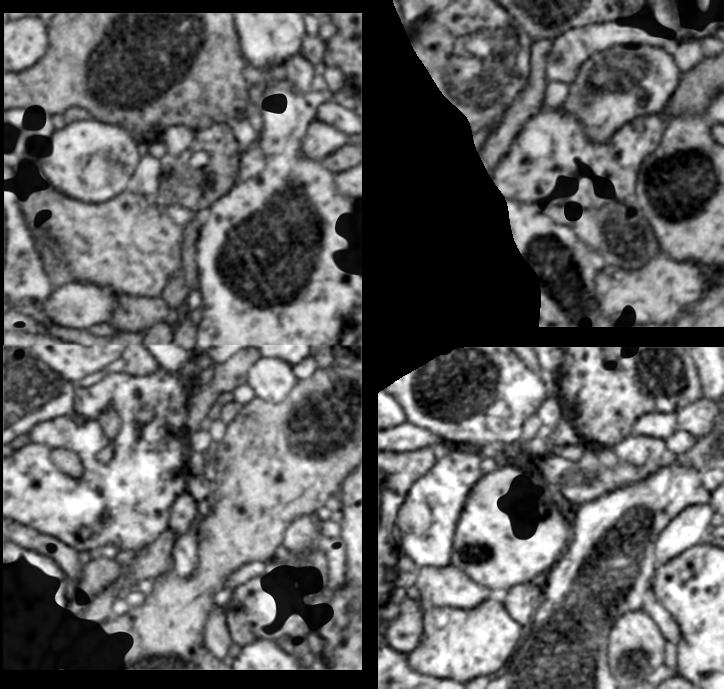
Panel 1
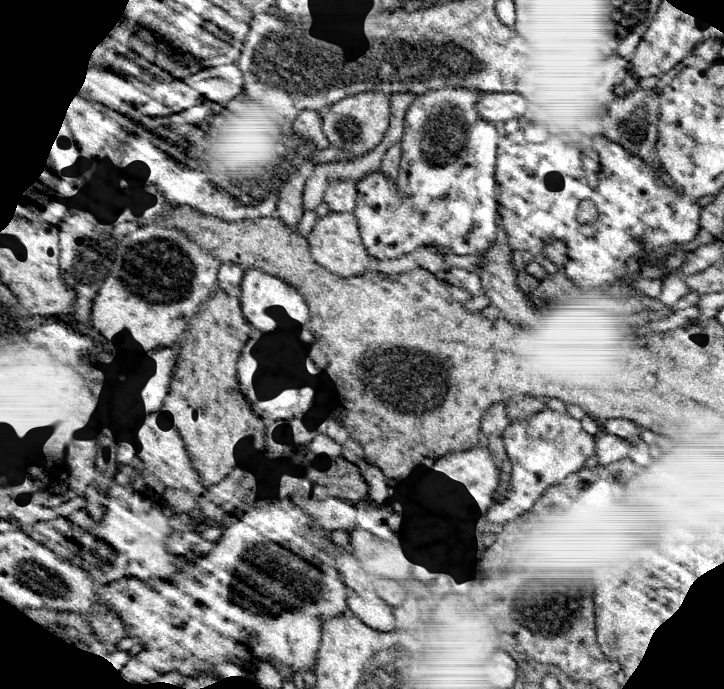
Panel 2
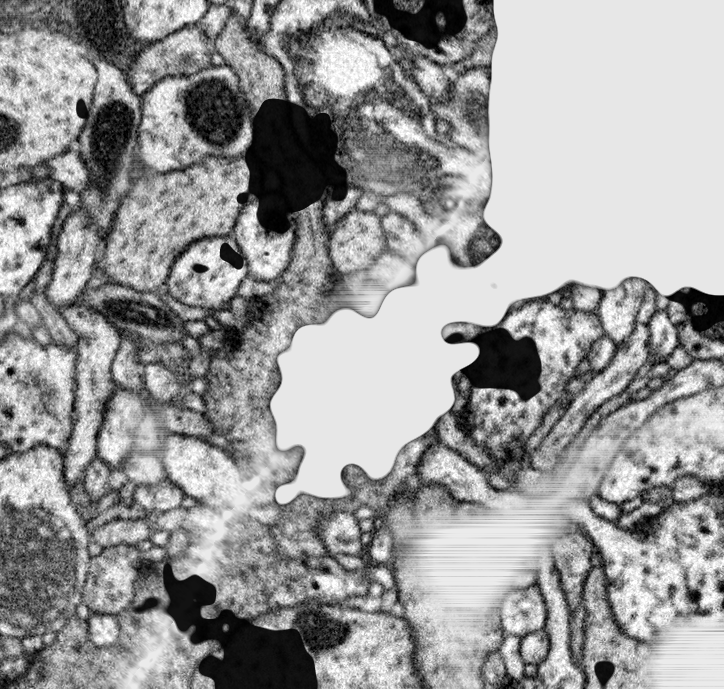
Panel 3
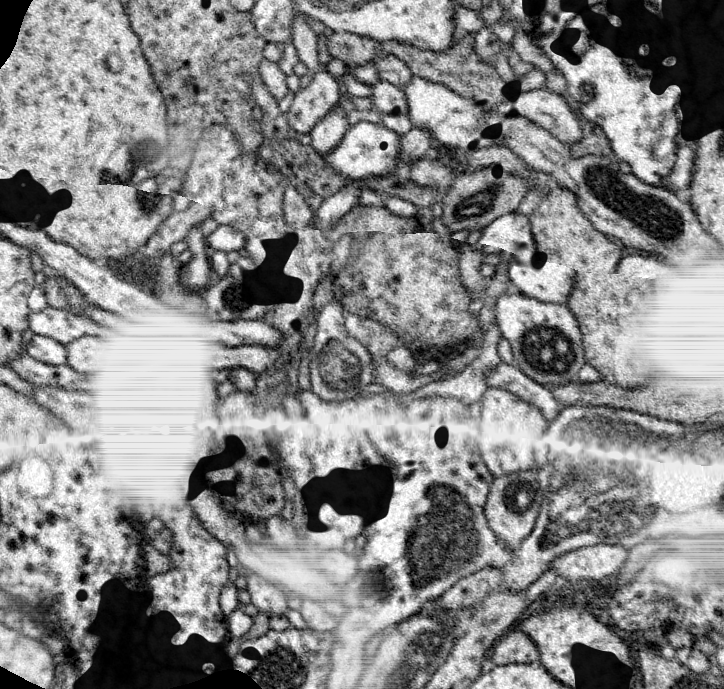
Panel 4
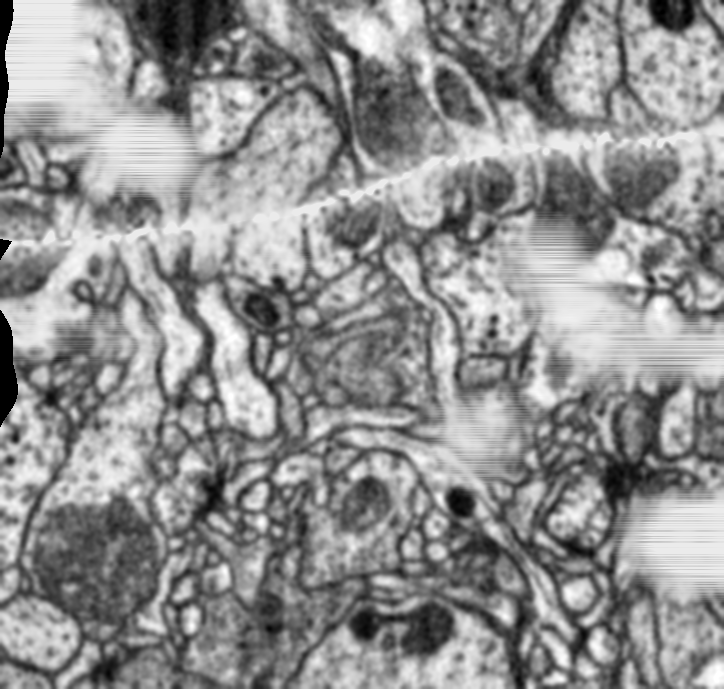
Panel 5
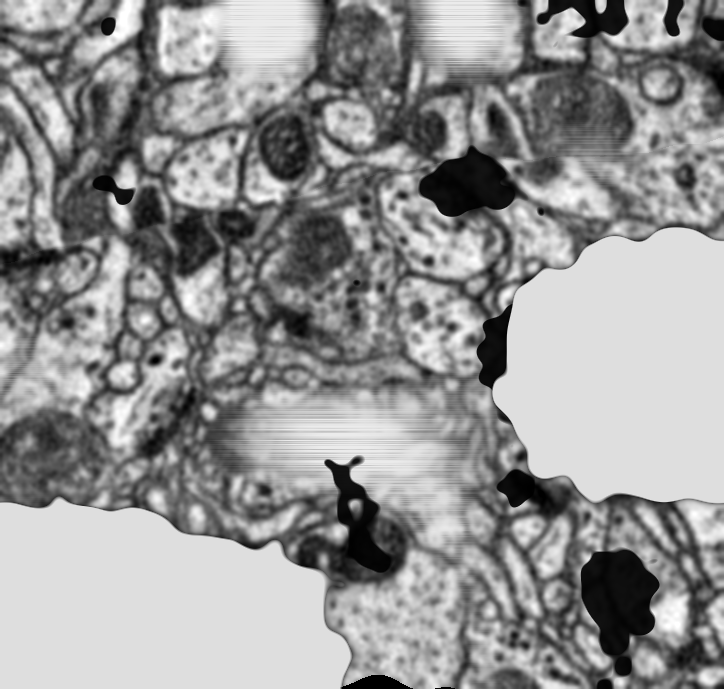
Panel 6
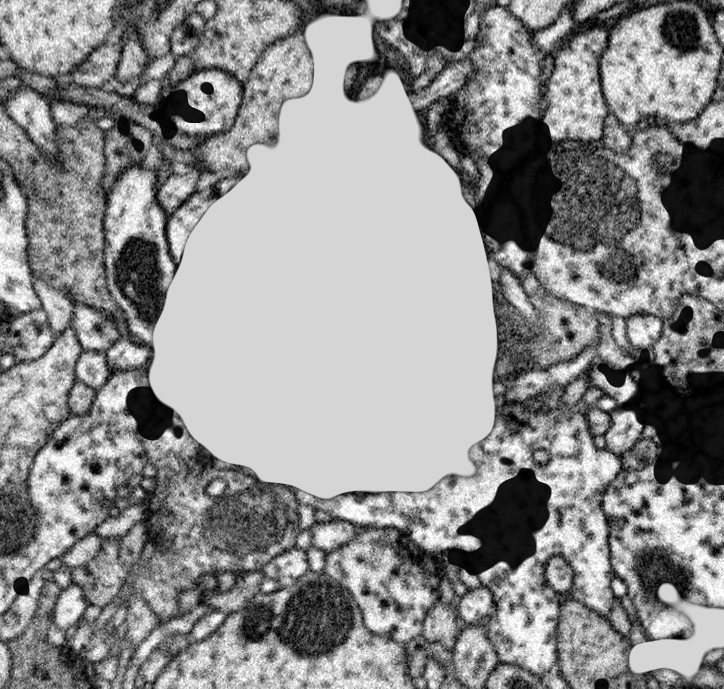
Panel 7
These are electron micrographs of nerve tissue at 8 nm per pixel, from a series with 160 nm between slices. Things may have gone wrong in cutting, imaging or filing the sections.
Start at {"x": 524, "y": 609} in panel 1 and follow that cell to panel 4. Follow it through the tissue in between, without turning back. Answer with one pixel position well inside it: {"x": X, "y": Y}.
{"x": 514, "y": 648}

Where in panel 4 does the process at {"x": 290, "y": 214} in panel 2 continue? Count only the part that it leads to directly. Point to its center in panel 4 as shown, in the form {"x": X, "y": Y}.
{"x": 507, "y": 377}

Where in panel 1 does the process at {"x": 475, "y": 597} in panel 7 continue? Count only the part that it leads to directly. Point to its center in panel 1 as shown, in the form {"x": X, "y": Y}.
{"x": 272, "y": 378}

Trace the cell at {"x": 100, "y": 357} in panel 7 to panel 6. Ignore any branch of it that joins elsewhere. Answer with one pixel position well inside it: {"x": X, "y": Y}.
{"x": 147, "y": 323}

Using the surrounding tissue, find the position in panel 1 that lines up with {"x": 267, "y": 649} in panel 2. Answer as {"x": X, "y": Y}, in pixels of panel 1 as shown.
{"x": 325, "y": 297}

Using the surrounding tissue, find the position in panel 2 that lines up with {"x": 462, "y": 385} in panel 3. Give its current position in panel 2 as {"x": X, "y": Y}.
{"x": 523, "y": 253}

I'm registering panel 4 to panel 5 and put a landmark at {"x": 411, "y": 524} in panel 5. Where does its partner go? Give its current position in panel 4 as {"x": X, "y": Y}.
{"x": 245, "y": 244}

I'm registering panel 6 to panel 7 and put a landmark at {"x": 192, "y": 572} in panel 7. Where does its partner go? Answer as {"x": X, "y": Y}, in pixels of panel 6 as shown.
{"x": 246, "y": 506}

